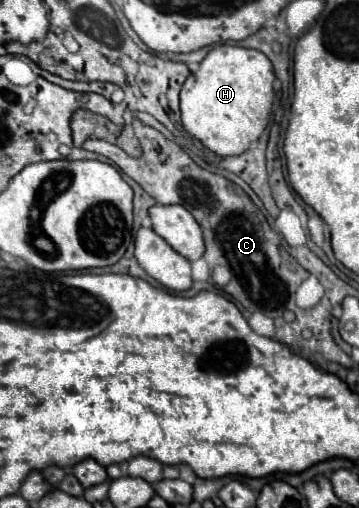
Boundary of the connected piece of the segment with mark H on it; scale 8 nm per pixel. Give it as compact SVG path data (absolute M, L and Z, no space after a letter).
M238 45L214 47L198 71L194 71L180 91L180 111L184 129L216 155L240 155L266 129L274 101L274 69L270 59Z

